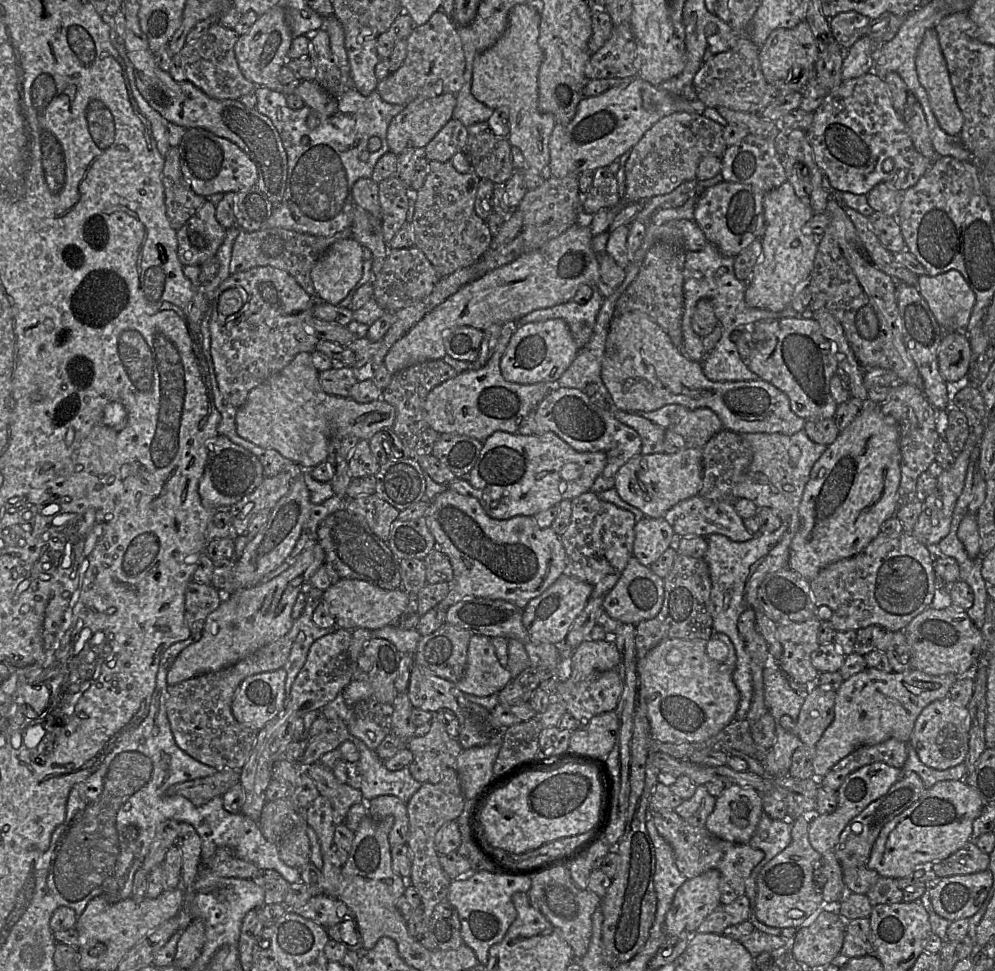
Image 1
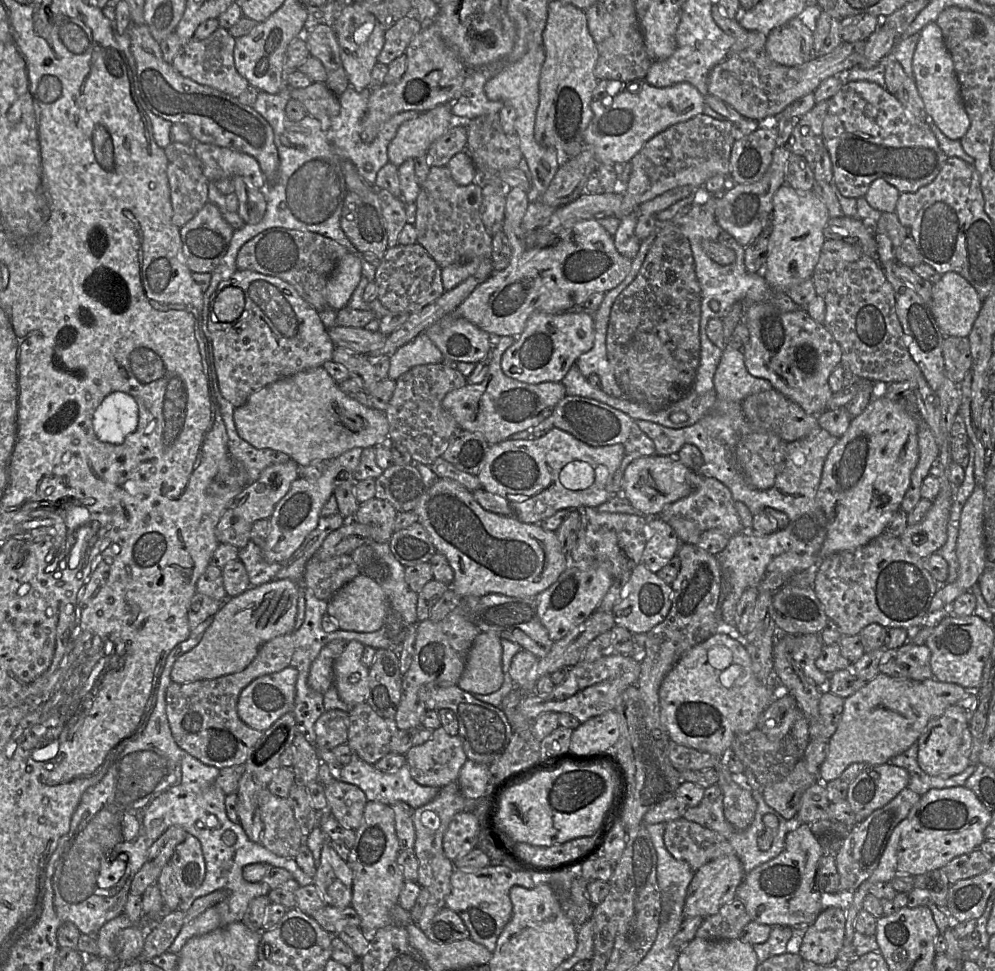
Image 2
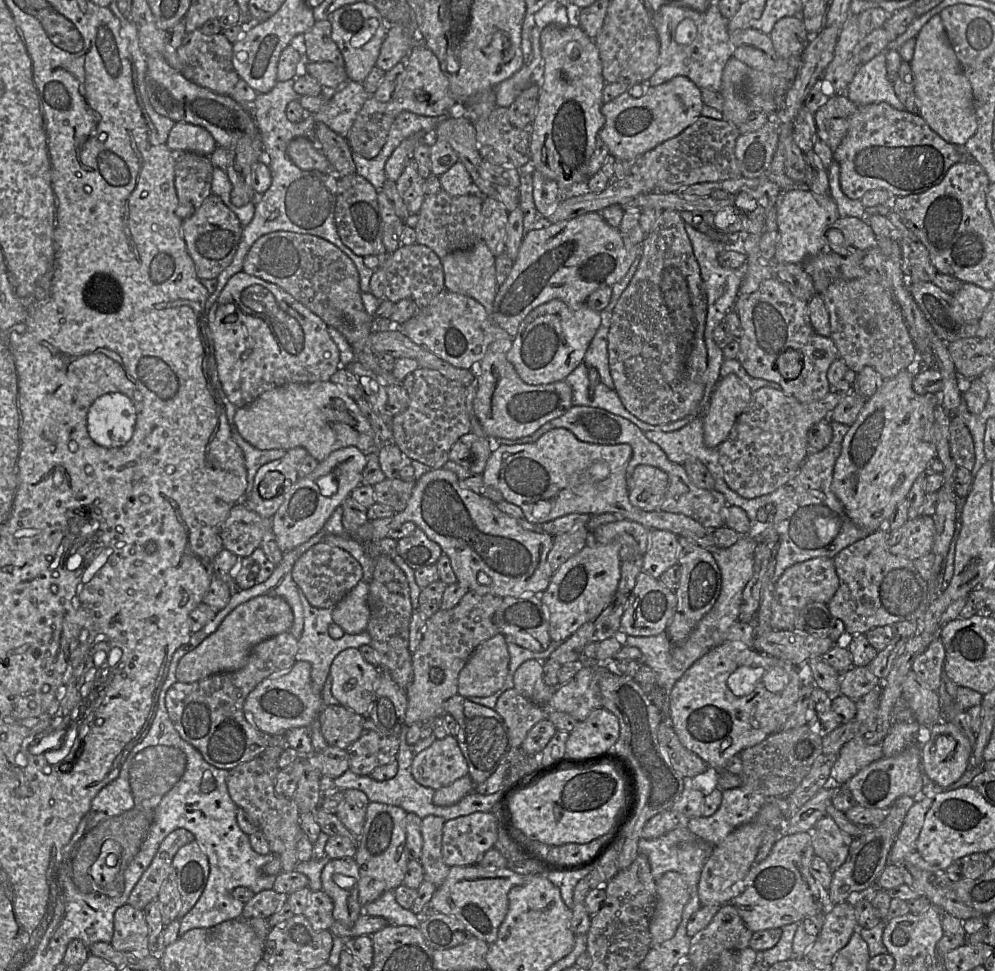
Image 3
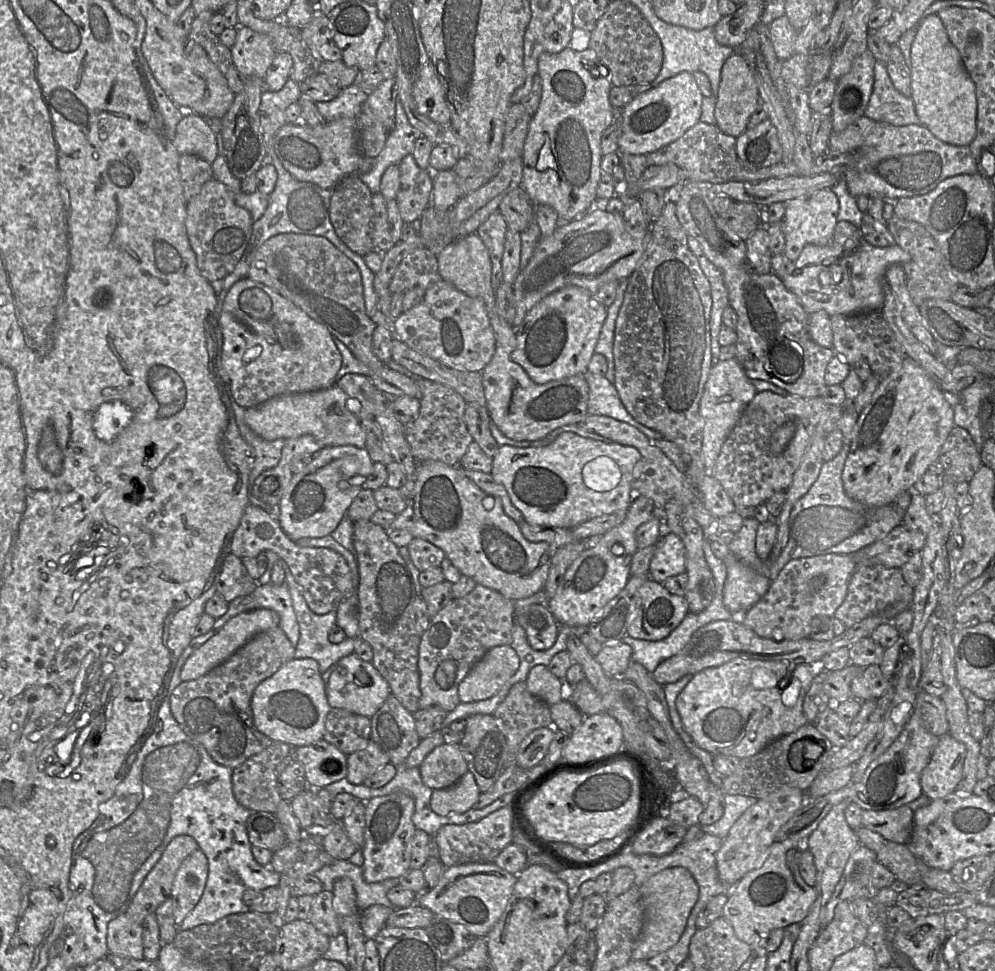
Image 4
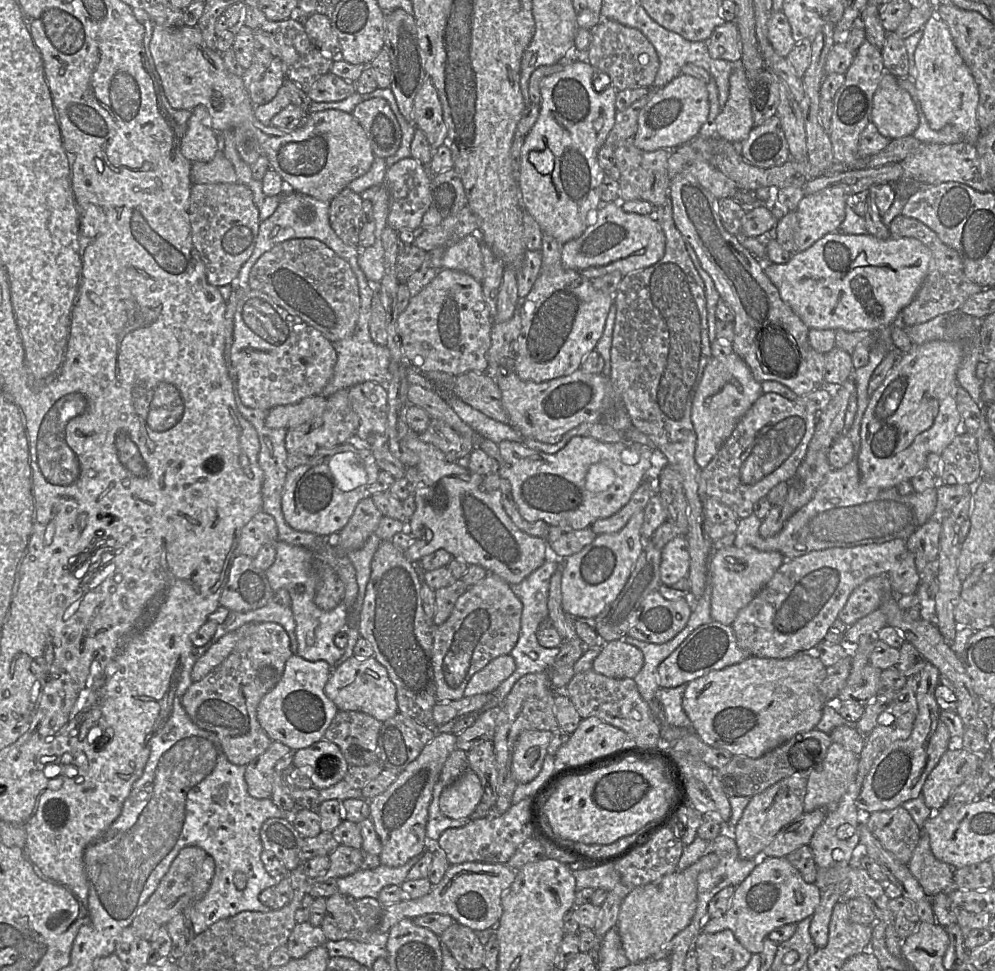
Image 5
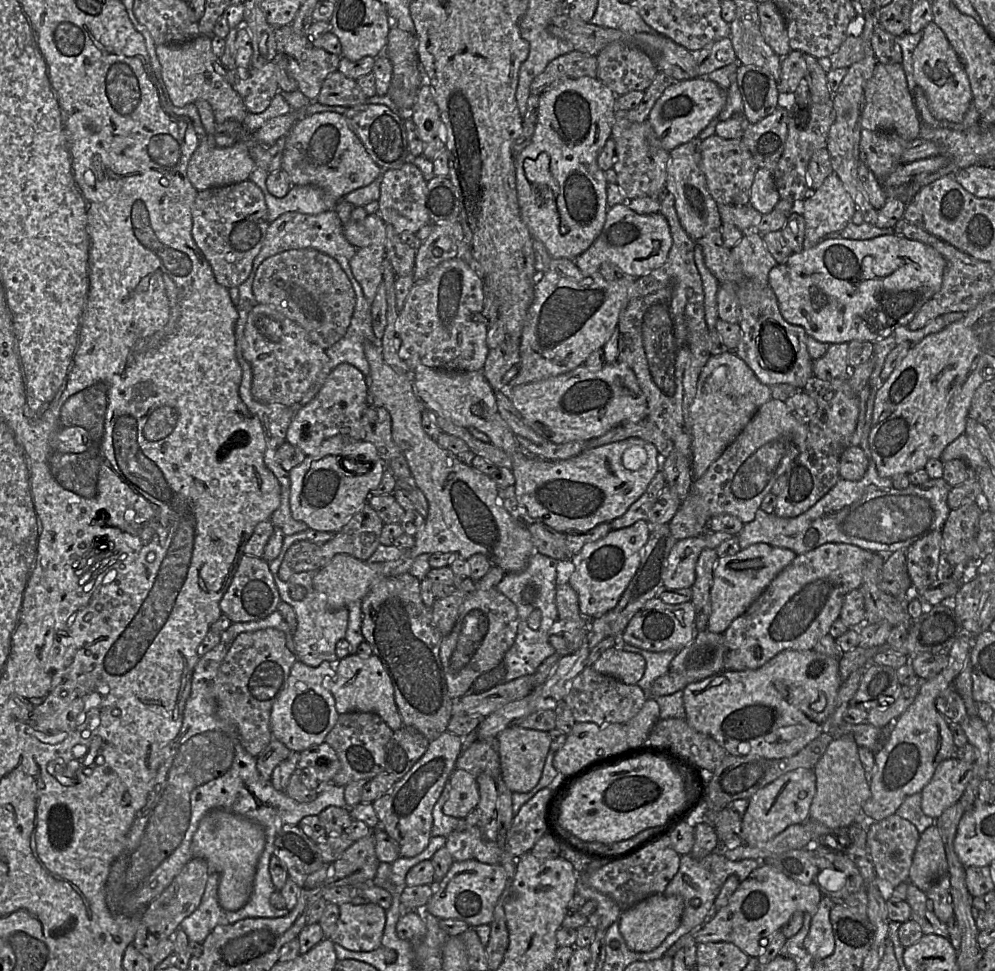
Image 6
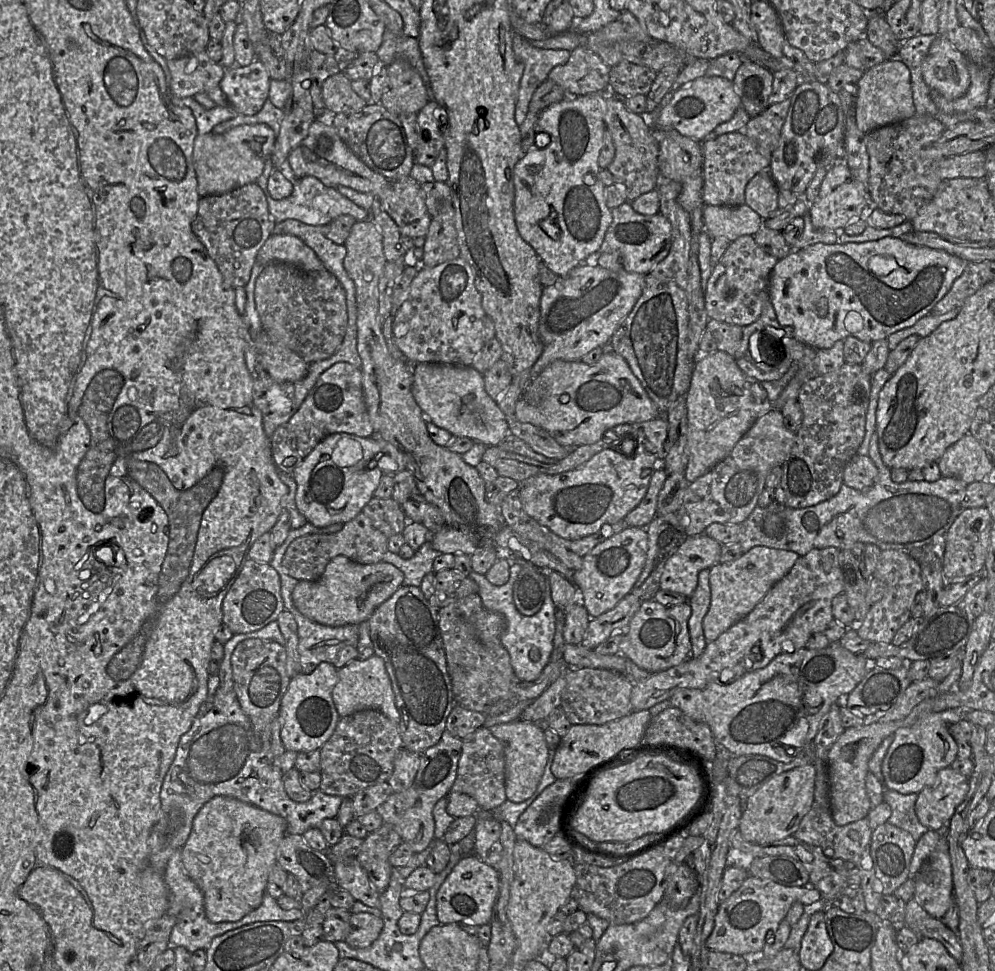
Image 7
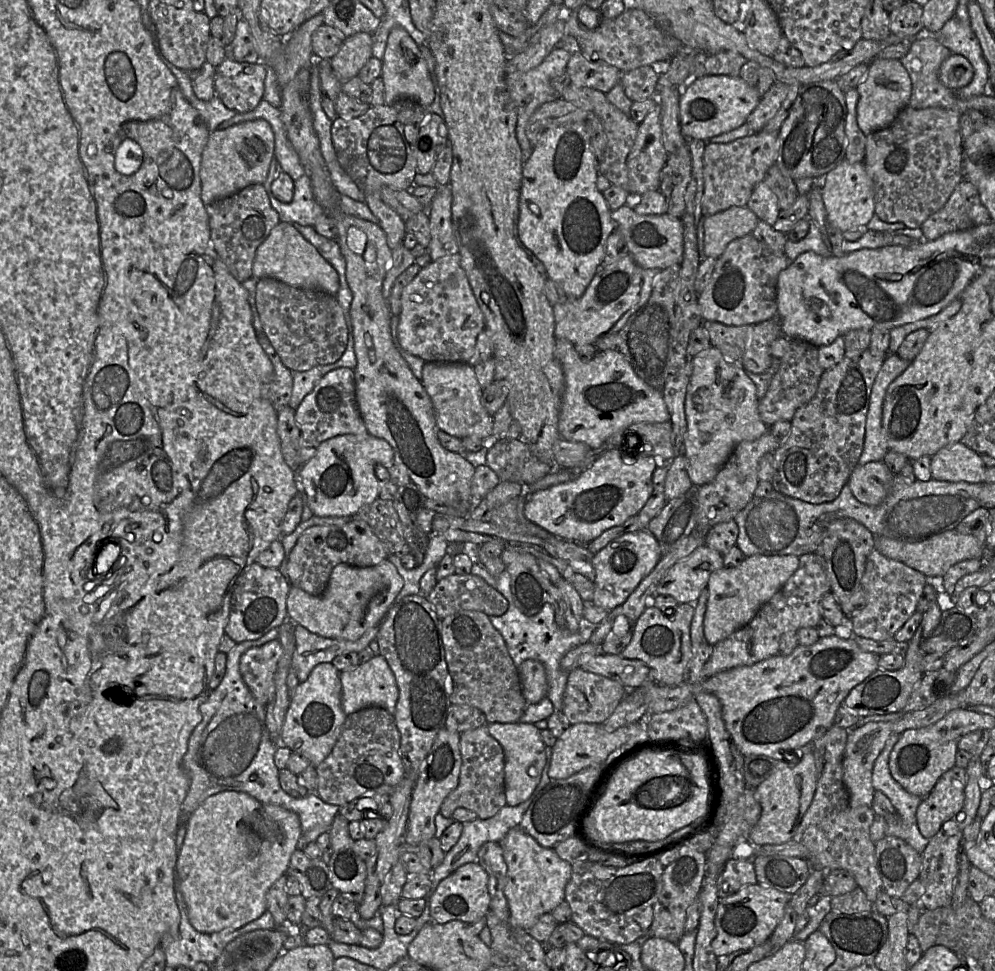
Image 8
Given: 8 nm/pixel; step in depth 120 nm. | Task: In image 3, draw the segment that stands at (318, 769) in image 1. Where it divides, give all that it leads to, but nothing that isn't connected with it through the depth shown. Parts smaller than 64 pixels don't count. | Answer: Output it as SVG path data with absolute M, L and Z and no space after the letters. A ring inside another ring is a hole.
M360 790L339 791L342 791L342 800L335 815L354 836L359 838L365 822L367 805L370 801Z

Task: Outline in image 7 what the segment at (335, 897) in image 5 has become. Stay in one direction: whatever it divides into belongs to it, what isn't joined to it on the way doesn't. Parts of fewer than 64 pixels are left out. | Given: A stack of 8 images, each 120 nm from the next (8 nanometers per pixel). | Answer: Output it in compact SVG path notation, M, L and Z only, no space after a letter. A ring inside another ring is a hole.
M351 913L350 929L345 942L352 948L366 948L380 935L383 919L371 913Z

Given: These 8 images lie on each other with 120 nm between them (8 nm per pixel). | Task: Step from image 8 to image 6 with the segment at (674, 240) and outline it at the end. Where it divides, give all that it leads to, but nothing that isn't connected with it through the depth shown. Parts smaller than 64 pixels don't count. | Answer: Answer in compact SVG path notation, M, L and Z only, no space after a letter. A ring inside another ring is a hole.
M624 203L616 204L612 207L608 207L606 220L600 235L595 239L595 241L587 250L585 250L582 254L580 254L574 259L574 263L584 273L594 273L600 269L603 263L607 262L607 263L616 265L624 273L623 276L641 277L659 268L665 263L668 257L671 245L672 245L672 237L671 237L669 225L666 218L661 213L657 212L657 213L651 213L651 214L638 214L634 212L633 210L631 210Z

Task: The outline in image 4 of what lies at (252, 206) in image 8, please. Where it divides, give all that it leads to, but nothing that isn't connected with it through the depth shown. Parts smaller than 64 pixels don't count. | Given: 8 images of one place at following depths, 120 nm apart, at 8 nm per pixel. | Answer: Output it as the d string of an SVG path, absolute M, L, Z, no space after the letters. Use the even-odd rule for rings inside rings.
M216 179L207 181L186 205L186 231L200 274L209 282L222 280L243 256L253 228L251 214L235 202L234 193Z

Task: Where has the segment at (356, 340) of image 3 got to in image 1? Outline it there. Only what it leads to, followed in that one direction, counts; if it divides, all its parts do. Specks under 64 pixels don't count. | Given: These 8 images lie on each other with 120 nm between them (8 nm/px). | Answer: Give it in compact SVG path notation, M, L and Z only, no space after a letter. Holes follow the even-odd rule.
M347 227L331 237L298 233L283 228L261 229L255 232L240 231L235 239L230 260L230 275L258 266L272 266L286 271L312 298L317 296L311 270L321 256L335 242L352 238L352 228Z

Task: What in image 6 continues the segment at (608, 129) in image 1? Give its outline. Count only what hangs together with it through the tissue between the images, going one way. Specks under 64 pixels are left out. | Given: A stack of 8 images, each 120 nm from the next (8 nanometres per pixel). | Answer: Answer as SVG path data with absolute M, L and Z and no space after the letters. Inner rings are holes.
M707 78L674 82L663 92L649 113L650 122L662 147L668 152L697 138L701 131L717 117L727 102L727 90Z

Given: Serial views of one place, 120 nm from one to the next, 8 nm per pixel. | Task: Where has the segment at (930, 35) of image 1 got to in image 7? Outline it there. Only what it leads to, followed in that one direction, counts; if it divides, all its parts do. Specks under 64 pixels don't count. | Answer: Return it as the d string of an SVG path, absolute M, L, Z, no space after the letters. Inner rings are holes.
M938 35L922 63L922 76L930 89L938 91L947 100L958 99L967 92L970 86L968 59L945 37Z

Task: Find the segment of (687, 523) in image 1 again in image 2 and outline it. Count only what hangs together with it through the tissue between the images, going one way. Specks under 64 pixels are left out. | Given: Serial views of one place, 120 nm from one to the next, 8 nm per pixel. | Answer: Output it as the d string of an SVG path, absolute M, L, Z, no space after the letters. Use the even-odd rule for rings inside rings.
M688 472L687 481L691 485L691 493L682 499L667 504L659 516L686 518L693 521L702 532L719 528L730 535L735 535L745 531L735 509L732 493L722 482L695 472Z

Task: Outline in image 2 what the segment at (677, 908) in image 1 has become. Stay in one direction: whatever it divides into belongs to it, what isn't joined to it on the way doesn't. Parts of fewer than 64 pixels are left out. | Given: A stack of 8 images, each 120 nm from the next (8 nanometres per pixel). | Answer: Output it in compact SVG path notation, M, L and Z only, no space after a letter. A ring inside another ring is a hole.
M736 854L716 858L694 872L687 889L683 907L684 918L701 916L706 918L716 914L720 908L736 898L736 889L745 875L743 865Z

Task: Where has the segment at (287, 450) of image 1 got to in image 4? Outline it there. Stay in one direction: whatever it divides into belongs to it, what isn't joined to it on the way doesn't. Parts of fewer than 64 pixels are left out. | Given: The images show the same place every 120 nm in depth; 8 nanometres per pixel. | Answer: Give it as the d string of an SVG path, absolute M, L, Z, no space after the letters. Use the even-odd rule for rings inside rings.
M336 385L327 389L276 396L245 410L248 427L267 441L312 435L327 446L366 448L366 433L358 416L347 407L346 393Z

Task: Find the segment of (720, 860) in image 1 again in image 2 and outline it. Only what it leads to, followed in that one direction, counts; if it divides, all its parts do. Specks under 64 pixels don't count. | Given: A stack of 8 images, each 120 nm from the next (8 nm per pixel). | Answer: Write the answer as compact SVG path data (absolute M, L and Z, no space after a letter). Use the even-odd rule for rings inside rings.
M684 817L665 823L664 844L675 859L687 862L694 872L716 858L735 854L721 834Z

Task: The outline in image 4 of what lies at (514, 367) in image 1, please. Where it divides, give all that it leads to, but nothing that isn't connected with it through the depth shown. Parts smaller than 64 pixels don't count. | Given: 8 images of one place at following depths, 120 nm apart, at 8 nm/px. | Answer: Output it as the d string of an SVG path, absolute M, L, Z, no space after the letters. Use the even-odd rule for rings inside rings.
M569 285L559 289L539 301L515 329L516 348L510 359L521 366L529 378L538 385L561 380L585 373L594 353L601 328L607 316L607 308L595 303L591 294L584 288Z

